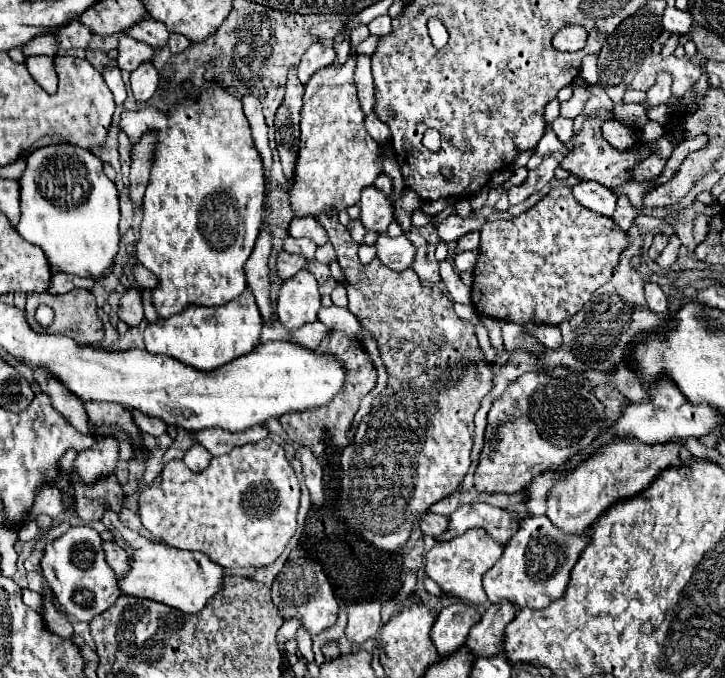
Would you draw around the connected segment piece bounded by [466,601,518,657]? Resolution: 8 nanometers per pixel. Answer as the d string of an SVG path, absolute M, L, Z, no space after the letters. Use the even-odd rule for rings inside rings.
M502 601L492 605L480 619L470 629L470 635L466 639L466 645L476 653L478 657L490 657L490 655L500 655L502 653L502 639L504 639L504 629L506 625L514 619L516 607L510 601Z

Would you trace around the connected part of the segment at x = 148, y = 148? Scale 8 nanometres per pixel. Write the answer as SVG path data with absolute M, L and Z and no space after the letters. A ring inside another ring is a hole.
M146 133L138 147L132 151L132 165L130 165L130 199L134 207L142 205L144 189L148 183L148 171L152 163L154 151L154 133Z

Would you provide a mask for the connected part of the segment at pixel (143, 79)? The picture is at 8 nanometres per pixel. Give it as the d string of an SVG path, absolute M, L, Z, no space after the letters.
M150 61L140 63L140 67L130 73L130 85L132 85L132 93L138 101L148 101L158 87L156 67Z

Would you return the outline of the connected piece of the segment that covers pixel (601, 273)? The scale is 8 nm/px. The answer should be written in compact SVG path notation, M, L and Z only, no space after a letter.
M554 187L520 217L484 223L474 267L472 305L478 315L502 315L502 321L514 321L520 325L528 321L536 325L560 325L570 319L570 315L578 313L598 287L610 281L610 275L620 263L620 255L630 245L628 237L628 231L622 231L610 217L582 207L568 187Z

